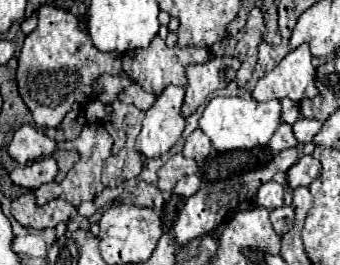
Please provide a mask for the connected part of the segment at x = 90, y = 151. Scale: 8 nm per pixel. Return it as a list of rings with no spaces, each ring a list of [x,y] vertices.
[[[87,123],[83,127],[81,135],[75,141],[71,141],[71,149],[77,149],[79,155],[81,155],[81,159],[71,167],[71,171],[65,175],[63,181],[59,181],[59,183],[45,183],[45,185],[41,185],[41,187],[37,187],[33,191],[33,195],[37,199],[37,205],[41,207],[47,201],[57,199],[57,197],[65,199],[67,203],[71,203],[75,207],[81,205],[81,203],[85,203],[85,201],[93,201],[103,191],[103,185],[101,185],[101,167],[109,159],[111,147],[113,147],[113,137],[101,127],[101,123]]]

